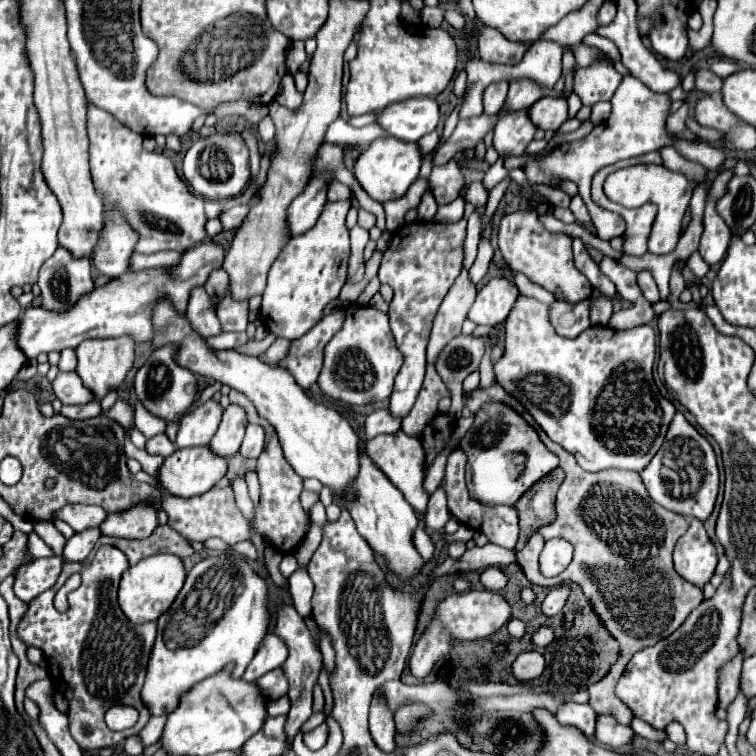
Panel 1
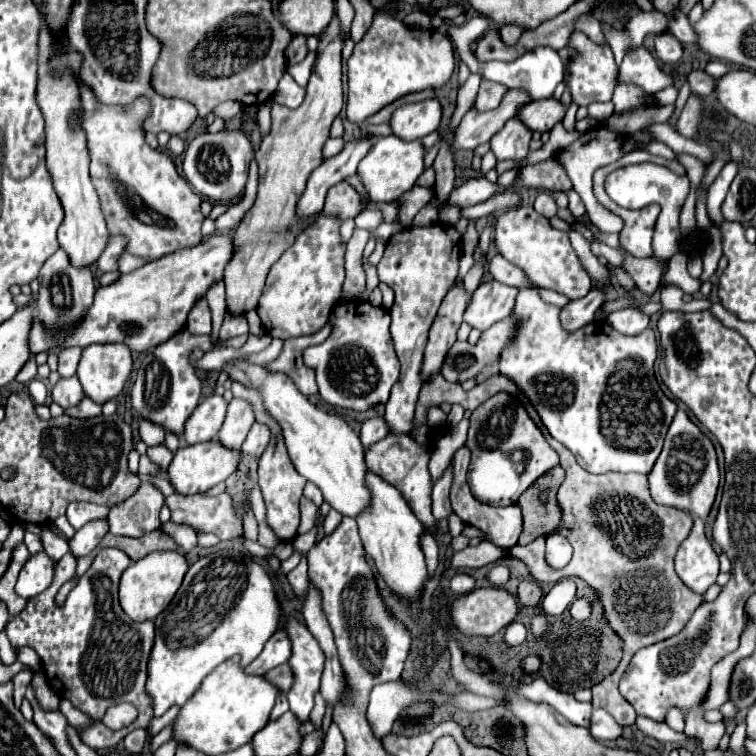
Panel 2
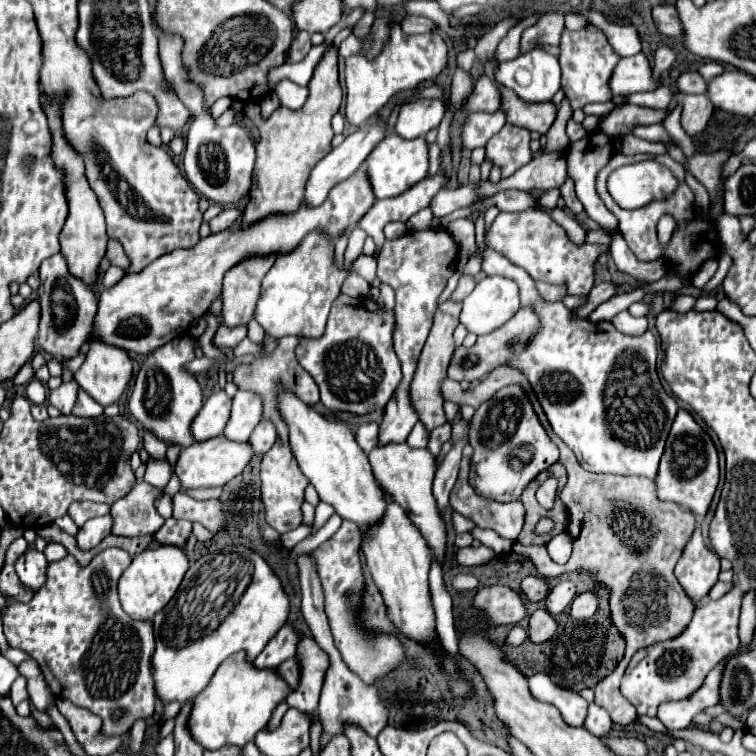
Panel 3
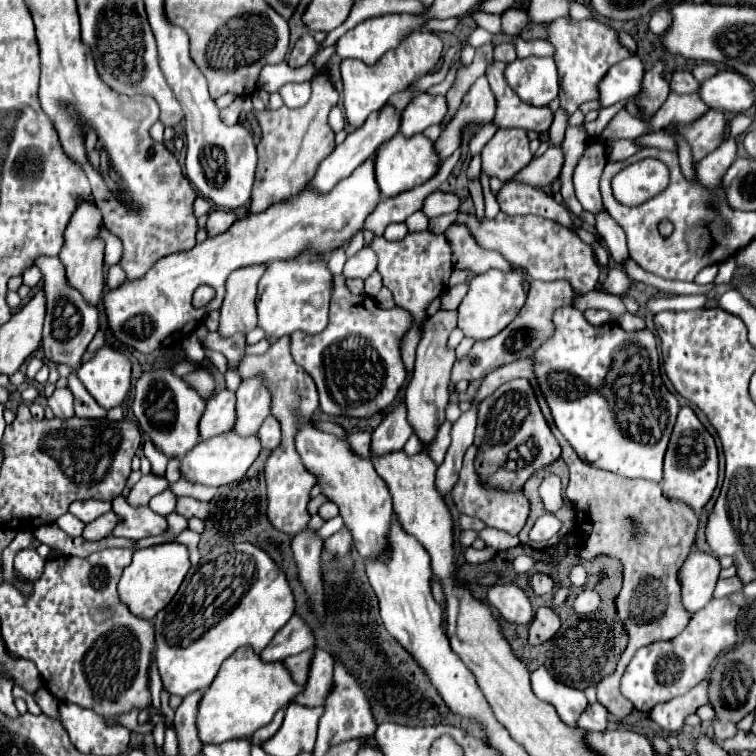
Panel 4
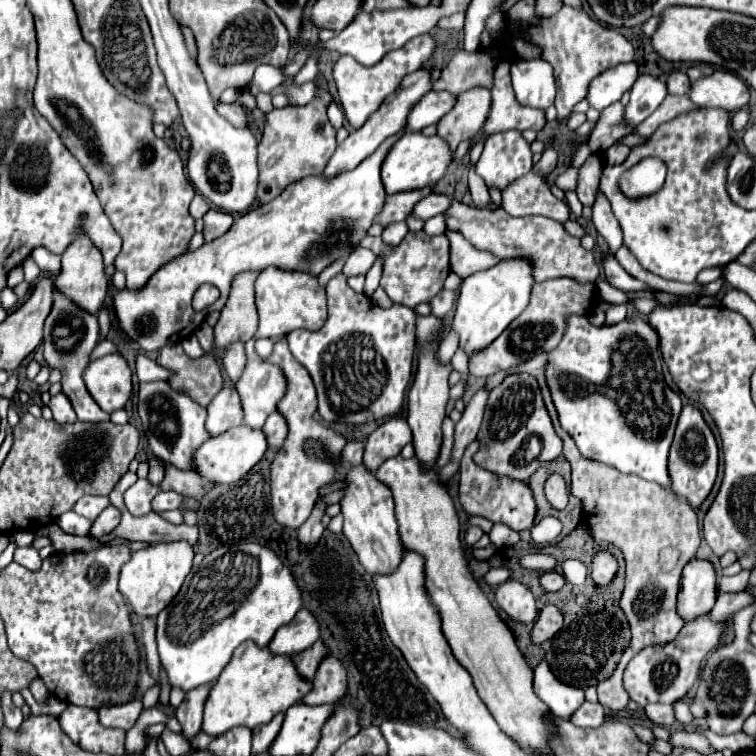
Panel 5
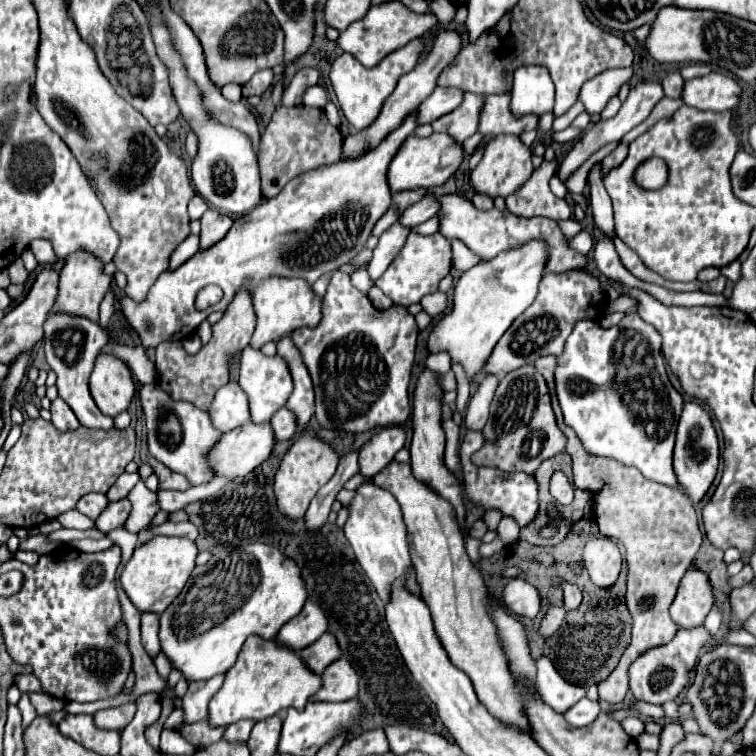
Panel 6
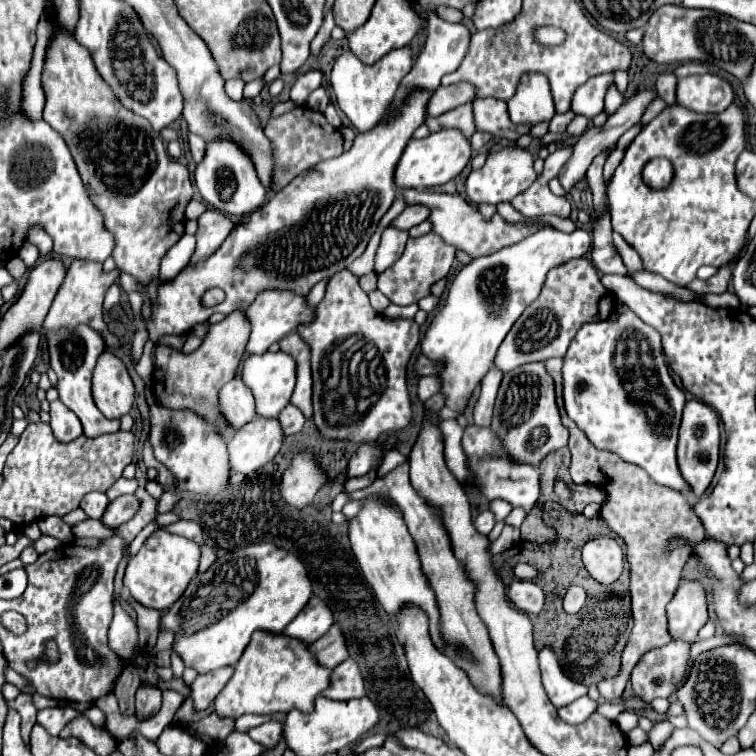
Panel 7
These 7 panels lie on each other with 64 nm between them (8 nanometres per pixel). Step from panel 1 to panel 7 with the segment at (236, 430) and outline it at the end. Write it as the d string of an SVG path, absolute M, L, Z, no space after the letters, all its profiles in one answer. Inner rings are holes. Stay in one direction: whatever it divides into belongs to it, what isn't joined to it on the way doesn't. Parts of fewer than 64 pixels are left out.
M266 352L266 354L254 354L244 360L244 372L242 372L244 384L254 392L256 398L256 414L258 416L278 416L286 404L290 402L290 396L294 392L296 384L296 360L284 352Z

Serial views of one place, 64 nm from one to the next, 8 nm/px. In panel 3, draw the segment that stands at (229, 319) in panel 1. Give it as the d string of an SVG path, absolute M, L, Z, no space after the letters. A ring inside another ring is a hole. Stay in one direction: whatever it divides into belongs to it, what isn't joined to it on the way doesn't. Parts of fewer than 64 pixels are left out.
M220 326L212 342L214 342L214 346L218 346L218 348L234 350L244 338L246 338L246 328L244 328L244 326L238 326L238 328L226 328L226 326Z

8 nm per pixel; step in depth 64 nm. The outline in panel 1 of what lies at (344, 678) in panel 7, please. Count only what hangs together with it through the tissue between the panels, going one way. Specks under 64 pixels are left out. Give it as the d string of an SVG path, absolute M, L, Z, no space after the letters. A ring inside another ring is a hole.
M282 606L278 612L278 622L276 622L276 634L286 642L288 646L288 660L284 662L284 674L290 682L288 698L290 698L290 712L288 712L288 722L286 722L286 734L294 738L298 728L310 718L310 708L312 708L312 690L318 684L318 676L322 670L322 654L318 652L318 644L314 636L310 634L304 618L292 608L292 606Z

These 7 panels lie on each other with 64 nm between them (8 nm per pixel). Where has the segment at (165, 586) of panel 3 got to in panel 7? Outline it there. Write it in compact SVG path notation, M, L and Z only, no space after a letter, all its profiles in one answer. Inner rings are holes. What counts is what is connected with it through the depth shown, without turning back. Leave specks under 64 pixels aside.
M158 528L142 544L140 552L128 562L124 574L124 586L130 590L130 596L150 608L168 608L172 606L188 588L188 582L196 576L200 564L200 548L196 542L182 538L178 534L168 534L164 528Z

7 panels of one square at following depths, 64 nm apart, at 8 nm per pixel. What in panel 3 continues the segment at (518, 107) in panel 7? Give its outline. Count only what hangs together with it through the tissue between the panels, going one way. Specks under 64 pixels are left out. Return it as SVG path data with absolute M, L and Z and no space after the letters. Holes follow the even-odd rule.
M542 50L520 54L500 64L496 80L514 90L524 102L550 102L560 90L558 58Z

